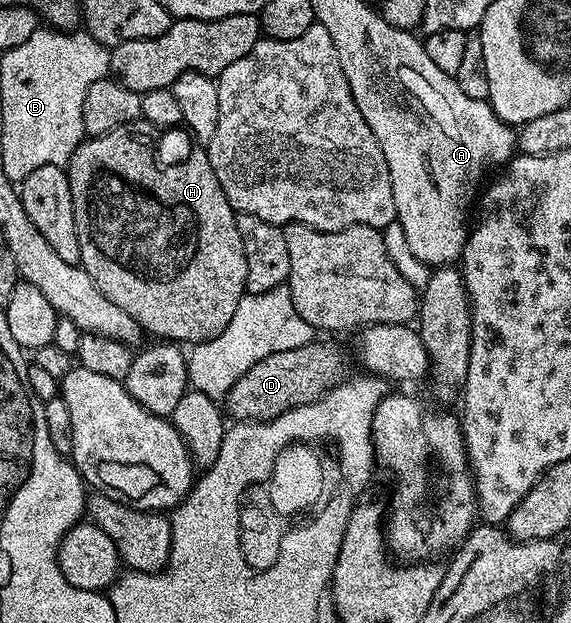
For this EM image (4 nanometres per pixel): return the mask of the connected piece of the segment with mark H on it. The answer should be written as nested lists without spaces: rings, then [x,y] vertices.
[[[146,122],[126,124],[117,130],[109,130],[100,136],[87,136],[82,139],[76,152],[68,161],[65,171],[69,178],[69,190],[73,194],[73,218],[77,226],[77,242],[81,246],[79,264],[93,278],[97,290],[113,302],[113,306],[121,306],[129,318],[133,318],[143,327],[144,333],[151,332],[163,342],[178,342],[183,346],[204,344],[207,340],[217,338],[229,326],[233,313],[237,310],[237,302],[247,292],[247,263],[245,262],[245,246],[241,242],[241,234],[237,231],[237,213],[229,202],[221,182],[217,182],[217,174],[213,174],[213,166],[207,157],[207,149],[200,141],[182,127],[161,129],[154,128]]]

